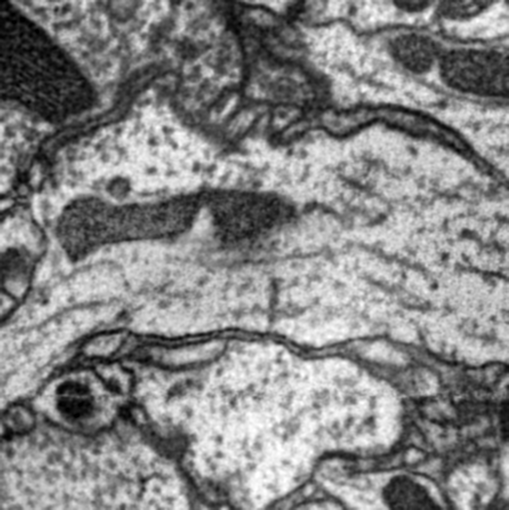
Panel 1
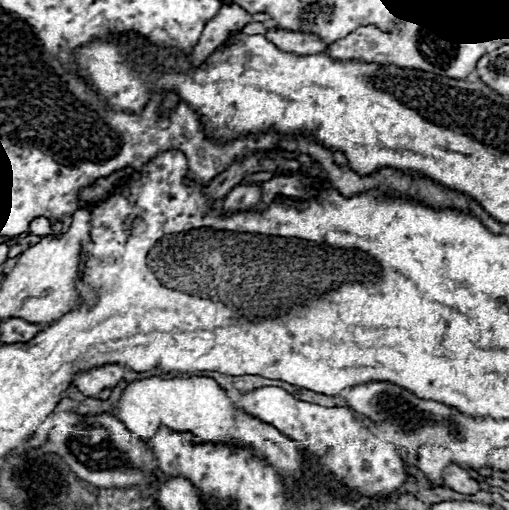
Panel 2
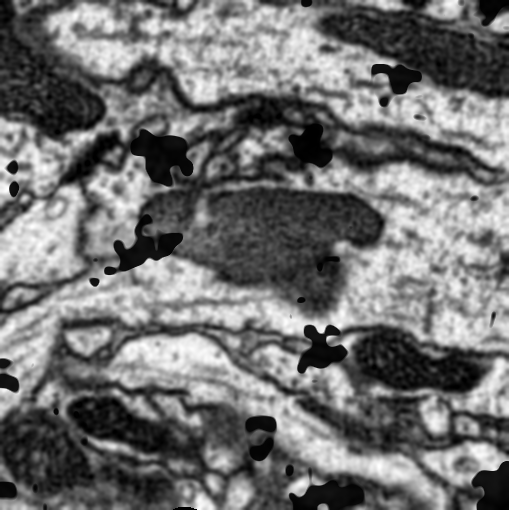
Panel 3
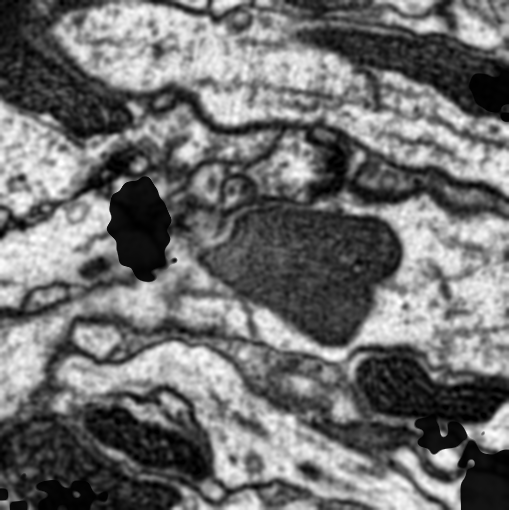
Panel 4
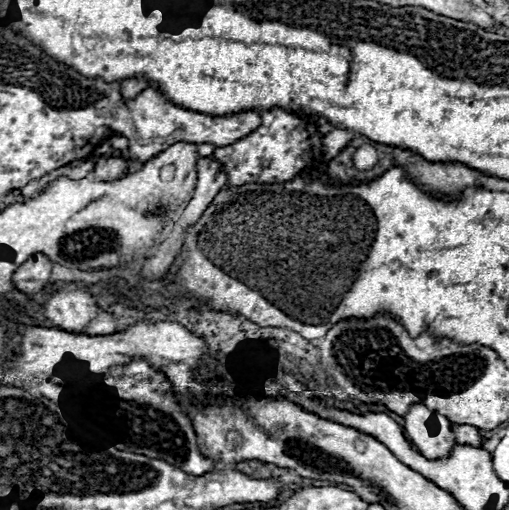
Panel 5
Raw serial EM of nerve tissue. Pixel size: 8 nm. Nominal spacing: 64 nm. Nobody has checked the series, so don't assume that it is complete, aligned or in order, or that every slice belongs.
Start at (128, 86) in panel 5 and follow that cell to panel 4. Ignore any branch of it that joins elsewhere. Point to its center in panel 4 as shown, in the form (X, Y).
(165, 101)

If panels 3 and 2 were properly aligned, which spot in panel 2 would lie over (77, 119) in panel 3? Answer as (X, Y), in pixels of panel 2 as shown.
(95, 155)

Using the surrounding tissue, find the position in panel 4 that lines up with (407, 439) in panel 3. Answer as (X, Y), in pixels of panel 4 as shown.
(412, 465)

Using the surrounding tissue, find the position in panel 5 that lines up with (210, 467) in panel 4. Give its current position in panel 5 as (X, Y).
(190, 443)

